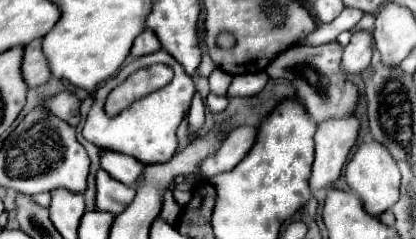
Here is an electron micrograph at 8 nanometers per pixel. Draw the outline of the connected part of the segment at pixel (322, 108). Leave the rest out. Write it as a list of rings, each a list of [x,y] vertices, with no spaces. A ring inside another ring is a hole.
[[[330,41],[318,47],[290,47],[266,67],[266,73],[272,79],[288,79],[296,89],[298,99],[304,101],[310,117],[316,121],[316,125],[320,125],[326,119],[346,119],[348,115],[354,115],[354,109],[358,105],[358,87],[346,79],[340,69],[340,61],[342,45],[338,41]]]

